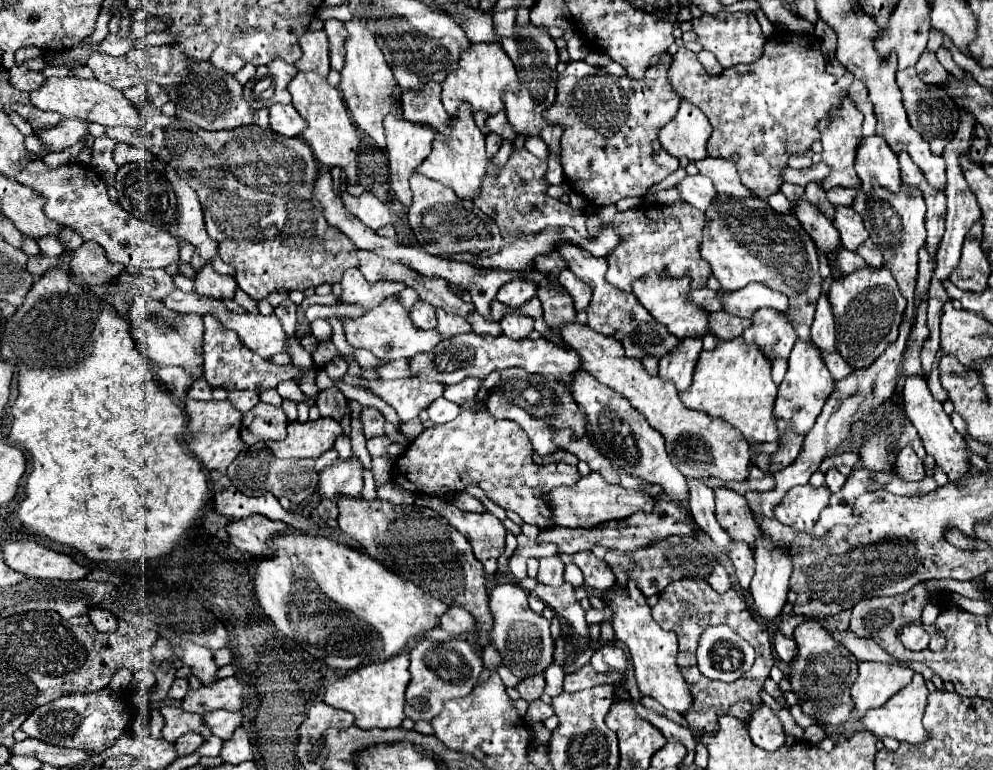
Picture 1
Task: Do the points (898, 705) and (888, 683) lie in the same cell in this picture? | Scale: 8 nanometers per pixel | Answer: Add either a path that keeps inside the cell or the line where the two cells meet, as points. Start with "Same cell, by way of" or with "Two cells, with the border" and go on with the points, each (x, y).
Two cells, with the border (861, 718), (870, 709), (882, 708), (882, 705), (885, 705), (888, 699), (891, 699), (900, 689), (903, 689), (910, 683), (915, 672)

